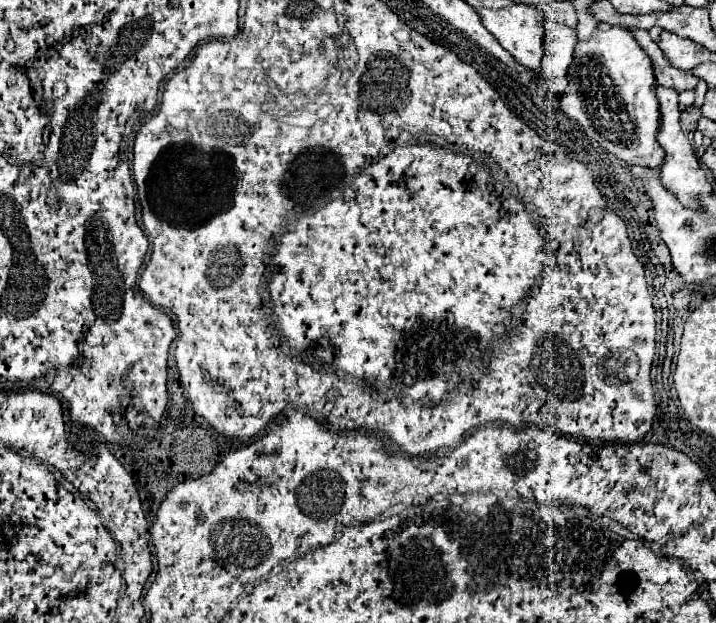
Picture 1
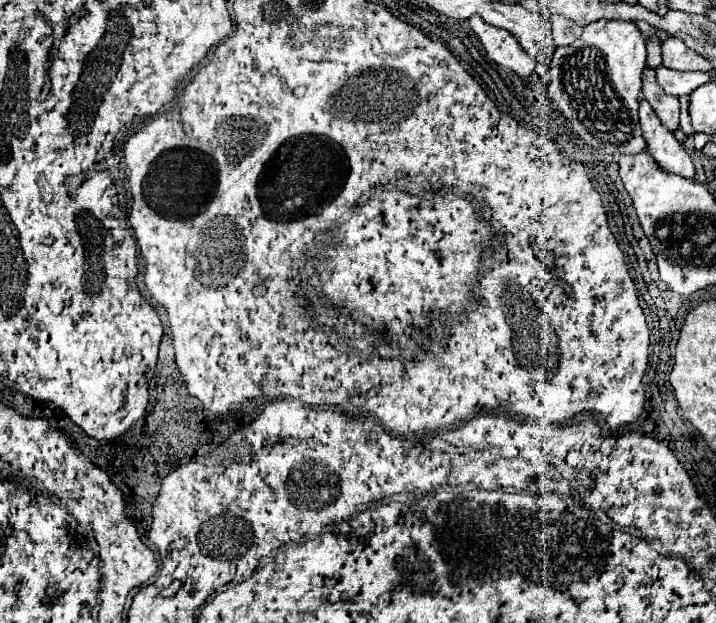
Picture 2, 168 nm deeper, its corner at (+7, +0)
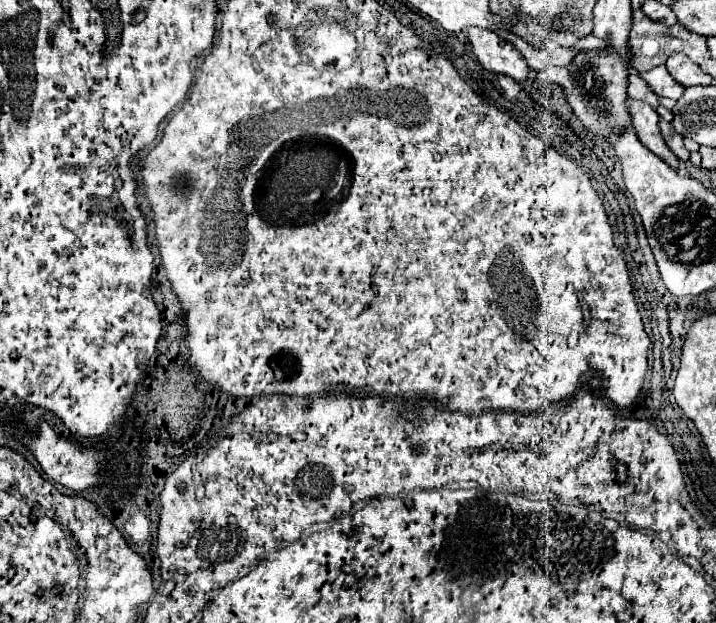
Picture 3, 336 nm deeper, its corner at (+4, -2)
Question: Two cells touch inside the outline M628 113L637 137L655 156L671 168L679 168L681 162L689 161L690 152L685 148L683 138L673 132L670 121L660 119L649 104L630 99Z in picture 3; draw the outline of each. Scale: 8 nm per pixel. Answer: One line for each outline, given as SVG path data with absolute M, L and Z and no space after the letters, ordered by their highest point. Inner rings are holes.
M630 99L628 113L631 117L631 126L645 149L649 149L650 152L661 158L661 161L666 162L671 168L679 168L681 161L674 157L673 152L671 152L661 136L660 117L657 115L657 111L645 102Z
M660 119L659 128L663 141L673 152L674 157L677 157L678 161L681 162L686 163L687 160L689 161L690 152L685 148L683 138L673 132L673 129L670 127L670 121Z

